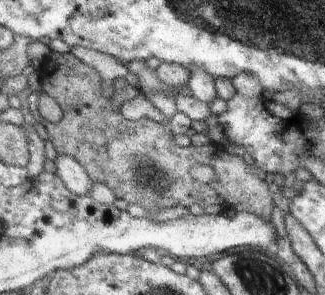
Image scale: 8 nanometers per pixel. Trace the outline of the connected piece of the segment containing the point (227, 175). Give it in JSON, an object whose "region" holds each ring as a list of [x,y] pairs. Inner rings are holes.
{"region":[[[51,51],[44,58],[40,81],[42,82],[42,94],[31,94],[26,104],[35,118],[47,129],[49,139],[59,155],[73,155],[75,160],[83,166],[85,172],[97,183],[106,185],[115,193],[116,198],[121,198],[127,204],[138,204],[145,212],[159,211],[160,209],[175,206],[190,208],[195,204],[206,207],[210,204],[235,204],[235,212],[251,212],[255,216],[269,219],[275,214],[271,192],[268,191],[268,182],[260,180],[254,174],[253,169],[244,162],[243,156],[228,154],[224,147],[218,143],[206,144],[205,146],[180,147],[173,141],[173,133],[169,127],[163,124],[141,118],[141,120],[127,120],[122,116],[120,106],[133,98],[139,98],[140,87],[129,84],[125,78],[119,78],[113,82],[111,96],[103,96],[101,76],[93,66],[83,64],[72,52],[65,53]],[[43,96],[51,96],[65,110],[61,121],[55,123],[45,120],[38,110],[38,101]],[[198,164],[210,166],[217,174],[211,182],[200,183],[191,175],[191,170]]]}

